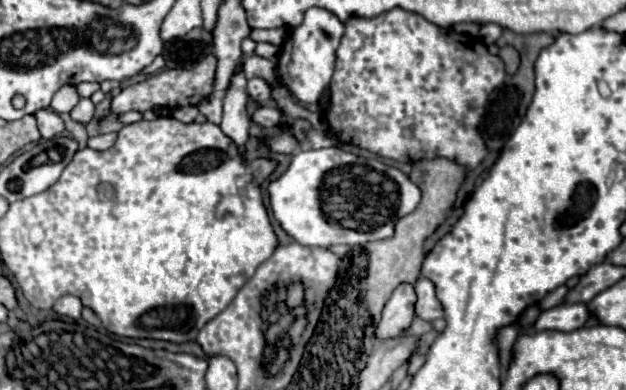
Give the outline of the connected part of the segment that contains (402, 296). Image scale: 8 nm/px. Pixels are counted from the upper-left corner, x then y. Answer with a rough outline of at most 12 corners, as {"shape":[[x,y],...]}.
{"shape":[[400,284],[376,328],[400,336],[414,320],[414,284]]}

